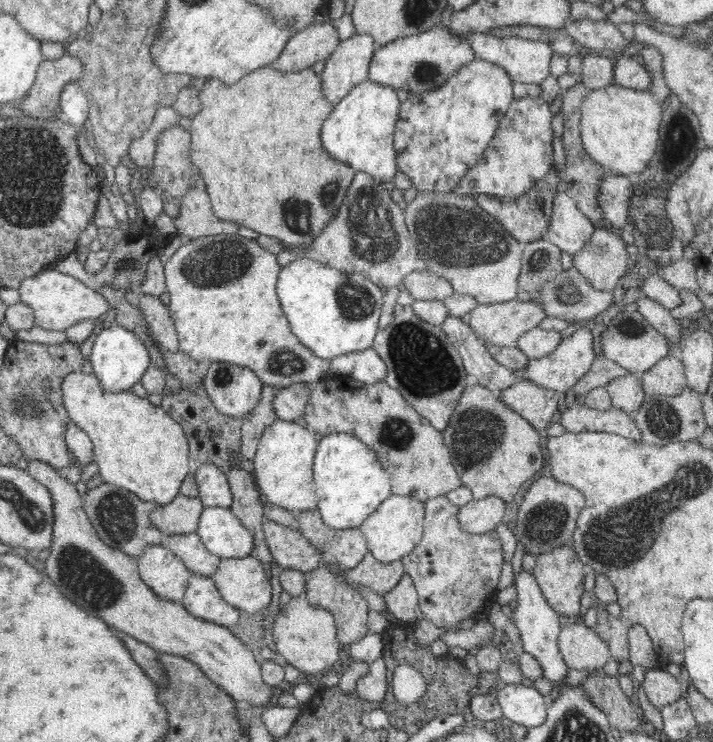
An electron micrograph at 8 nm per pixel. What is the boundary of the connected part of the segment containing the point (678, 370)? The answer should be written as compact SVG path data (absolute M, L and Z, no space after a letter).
M671 354L638 376L645 394L655 394L658 397L678 396L687 386L682 361Z

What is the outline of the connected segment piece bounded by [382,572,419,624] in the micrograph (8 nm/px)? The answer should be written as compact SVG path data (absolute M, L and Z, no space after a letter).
M402 575L400 582L382 597L387 604L389 612L402 622L413 624L416 619L416 605L419 604L419 598L415 584L410 575Z

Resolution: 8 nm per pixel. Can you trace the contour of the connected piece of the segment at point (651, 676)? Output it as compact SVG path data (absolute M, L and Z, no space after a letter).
M658 667L645 671L643 687L649 701L658 710L681 698L680 681Z

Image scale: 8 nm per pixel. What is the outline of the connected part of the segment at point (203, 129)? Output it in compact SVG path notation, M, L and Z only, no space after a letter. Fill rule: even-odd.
M270 64L234 85L228 86L216 79L199 85L202 90L199 94L201 110L191 117L192 124L188 130L192 134L190 158L202 172L214 215L220 220L236 223L240 228L250 228L259 235L278 239L287 250L307 247L314 238L320 236L329 218L336 214L354 178L352 168L336 162L328 156L326 150L322 150L320 128L334 110L335 104L325 98L321 76L309 68L280 71L274 64ZM328 184L336 188L334 194L332 190L328 192L324 188Z

